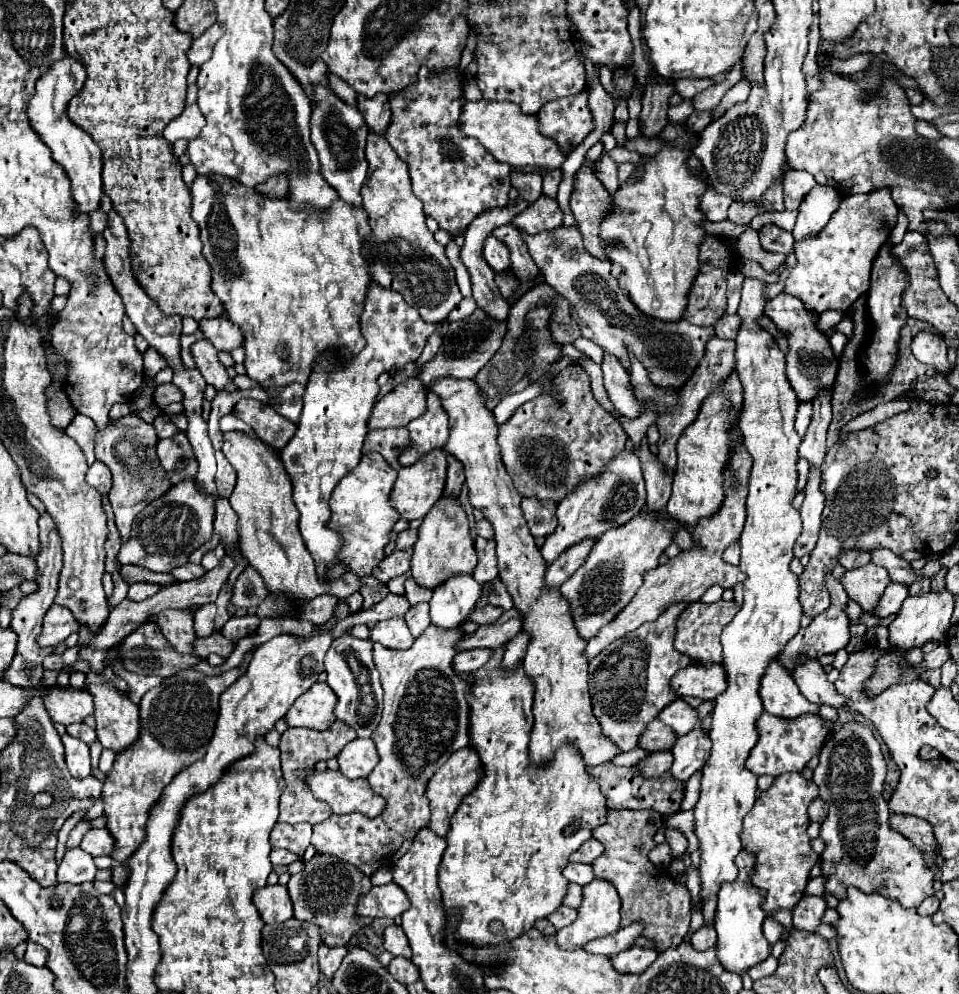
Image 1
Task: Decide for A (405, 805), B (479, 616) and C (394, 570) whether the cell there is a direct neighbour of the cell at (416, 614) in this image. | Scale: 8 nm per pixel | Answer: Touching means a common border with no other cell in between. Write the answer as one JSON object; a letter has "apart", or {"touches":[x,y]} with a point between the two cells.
{"A":{"touches":[423,632]},"B":"apart","C":"apart"}

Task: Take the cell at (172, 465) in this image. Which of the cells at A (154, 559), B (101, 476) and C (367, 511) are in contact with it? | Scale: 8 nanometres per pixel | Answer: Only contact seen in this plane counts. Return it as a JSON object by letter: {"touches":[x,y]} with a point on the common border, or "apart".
{"A":{"touches":[182,480]},"B":"apart","C":"apart"}

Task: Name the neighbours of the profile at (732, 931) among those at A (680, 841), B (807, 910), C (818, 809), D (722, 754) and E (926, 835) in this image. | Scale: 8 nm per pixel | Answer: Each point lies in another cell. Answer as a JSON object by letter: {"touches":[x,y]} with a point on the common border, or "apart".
{"A":"apart","B":"apart","C":"apart","D":{"touches":[736,875]},"E":"apart"}

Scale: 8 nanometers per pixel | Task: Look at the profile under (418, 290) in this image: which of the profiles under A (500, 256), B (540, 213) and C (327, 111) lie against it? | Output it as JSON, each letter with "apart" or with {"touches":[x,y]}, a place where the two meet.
{"A":"apart","B":"apart","C":{"touches":[367,170]}}

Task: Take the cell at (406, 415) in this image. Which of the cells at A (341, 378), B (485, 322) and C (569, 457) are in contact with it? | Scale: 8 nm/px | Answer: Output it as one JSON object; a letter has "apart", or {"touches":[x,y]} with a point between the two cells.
{"A":{"touches":[370,415]},"B":{"touches":[422,380]},"C":"apart"}

